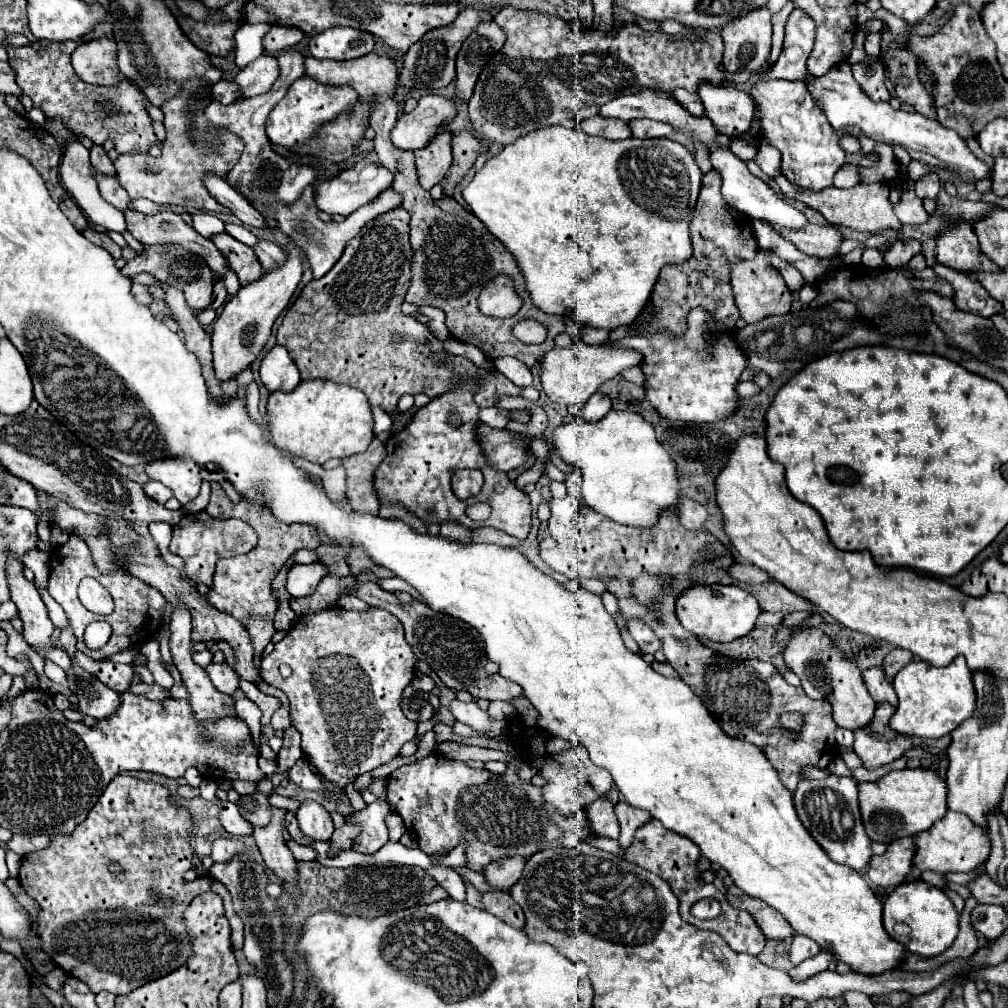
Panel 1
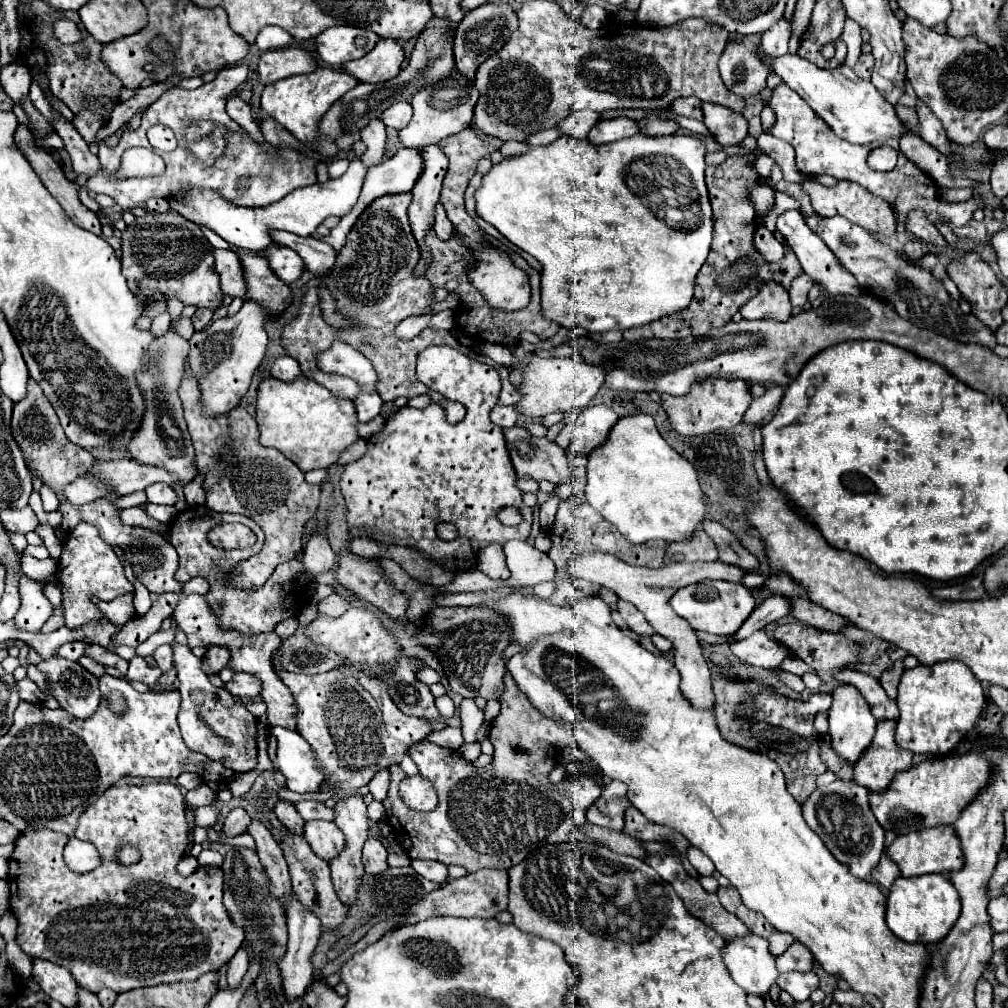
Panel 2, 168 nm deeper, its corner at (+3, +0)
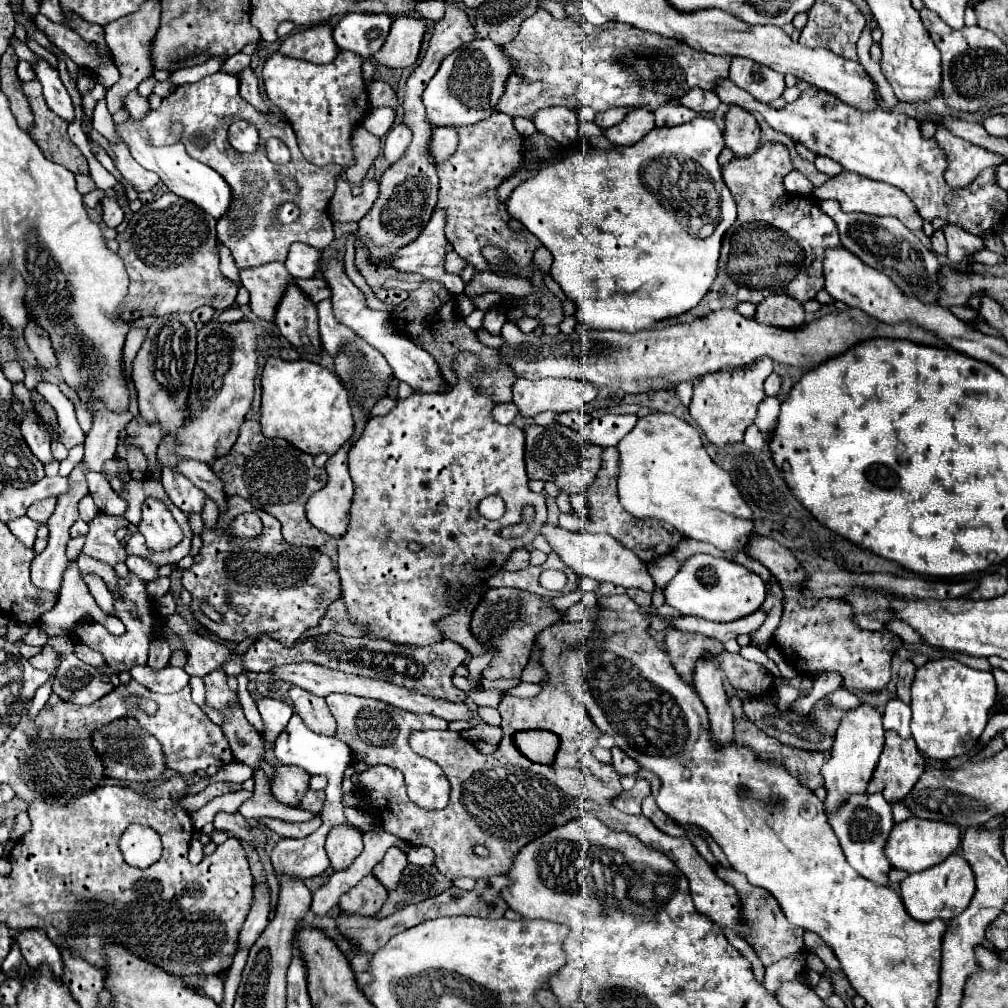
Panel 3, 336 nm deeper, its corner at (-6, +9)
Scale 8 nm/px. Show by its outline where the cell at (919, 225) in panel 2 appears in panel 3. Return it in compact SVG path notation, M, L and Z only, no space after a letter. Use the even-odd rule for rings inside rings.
M944 226L944 234L948 240L948 258L954 264L966 264L970 262L970 254L986 248L980 236L966 232L962 226Z

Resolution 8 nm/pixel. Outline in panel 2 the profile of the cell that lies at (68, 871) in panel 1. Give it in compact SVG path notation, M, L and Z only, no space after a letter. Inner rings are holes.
M145 783L145 785L121 785L121 787L109 787L95 803L91 803L91 807L87 807L87 811L81 815L77 831L75 831L77 839L89 841L97 847L99 855L101 855L101 865L89 873L75 873L71 871L65 861L63 861L63 847L69 841L69 837L55 833L55 831L25 831L17 841L15 841L15 851L9 859L9 885L11 885L11 911L15 913L19 927L17 927L17 943L21 945L21 949L29 955L29 957L39 957L39 959L47 959L51 963L57 963L65 969L71 971L73 979L79 983L81 989L87 989L91 993L97 993L99 989L107 987L113 989L115 993L123 993L123 991L131 991L137 987L151 987L151 985L159 985L159 983L175 983L175 981L195 981L201 973L207 971L215 971L221 965L229 963L229 959L239 951L239 947L243 945L245 937L243 937L243 929L237 927L235 923L231 923L229 915L225 913L225 907L221 903L223 897L223 871L219 867L199 867L199 871L195 871L189 877L181 877L177 873L177 863L181 861L189 847L189 821L187 821L187 813L185 813L185 799L183 793L179 791L177 785L173 783ZM131 845L135 849L139 849L141 859L133 865L121 865L115 857L119 853L121 847Z

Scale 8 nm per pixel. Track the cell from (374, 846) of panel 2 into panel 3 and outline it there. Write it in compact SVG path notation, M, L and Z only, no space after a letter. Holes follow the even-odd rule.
M390 848L382 862L376 864L376 868L372 870L372 876L386 888L386 890L396 890L400 884L400 876L402 870L406 868L406 854L398 848Z

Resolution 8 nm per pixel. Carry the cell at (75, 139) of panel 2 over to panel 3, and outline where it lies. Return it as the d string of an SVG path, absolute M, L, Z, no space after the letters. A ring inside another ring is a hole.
M40 58L34 66L34 72L36 72L36 78L40 80L40 84L44 86L44 98L46 98L46 104L48 108L58 114L60 118L64 120L74 120L74 106L72 106L72 100L58 76L58 70L52 68L44 58Z

